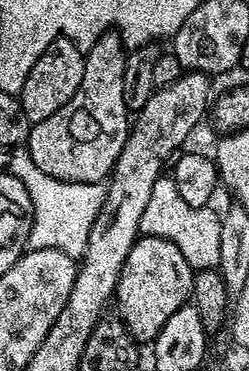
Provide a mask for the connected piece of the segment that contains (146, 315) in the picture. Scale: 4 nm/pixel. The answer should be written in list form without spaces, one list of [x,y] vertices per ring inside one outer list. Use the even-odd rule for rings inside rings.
[[[141,235],[123,261],[121,276],[115,292],[116,314],[125,322],[125,328],[138,341],[156,339],[159,329],[167,325],[171,313],[190,302],[194,270],[171,241],[154,235]]]

